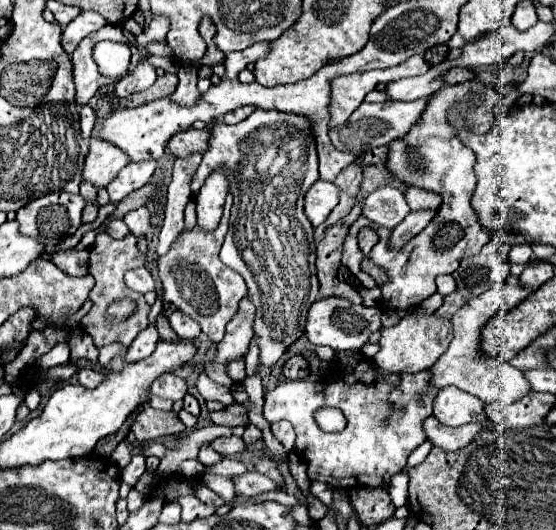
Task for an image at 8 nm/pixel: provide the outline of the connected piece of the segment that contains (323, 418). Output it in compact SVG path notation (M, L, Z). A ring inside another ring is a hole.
M323 407L315 413L315 421L319 425L321 431L327 431L327 433L333 433L333 431L343 431L345 429L345 423L347 419L343 417L343 413L335 407Z

